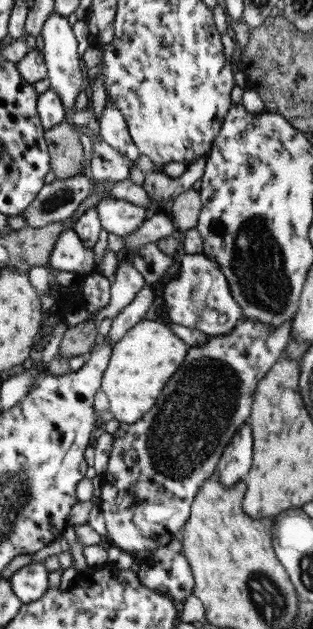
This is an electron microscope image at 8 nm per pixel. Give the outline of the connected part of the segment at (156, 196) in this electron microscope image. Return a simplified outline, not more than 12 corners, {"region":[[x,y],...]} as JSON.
{"region":[[208,154],[176,179],[162,170],[145,174],[142,187],[156,204],[173,200],[202,178]]}

